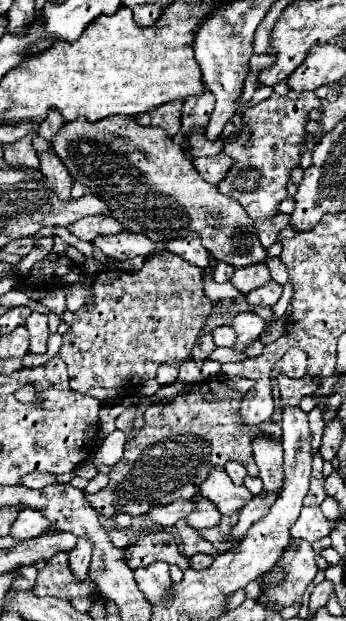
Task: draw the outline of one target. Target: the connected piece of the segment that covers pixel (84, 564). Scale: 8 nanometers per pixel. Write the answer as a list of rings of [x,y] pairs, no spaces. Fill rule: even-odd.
[[[78,540],[76,548],[68,554],[68,564],[78,582],[84,582],[88,578],[88,566],[90,566],[92,548],[88,540]]]

